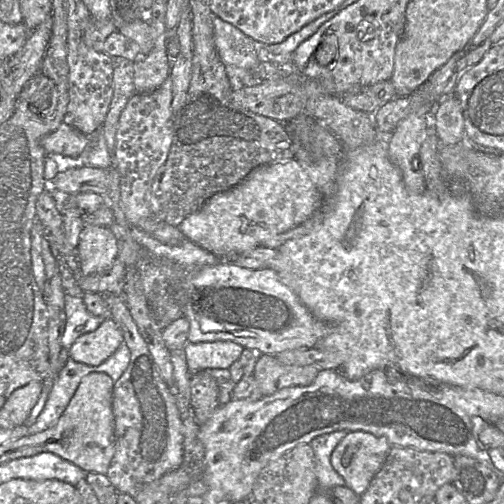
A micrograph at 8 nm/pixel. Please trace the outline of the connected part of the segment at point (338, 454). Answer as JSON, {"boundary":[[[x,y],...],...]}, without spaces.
{"boundary":[[[349,432],[333,450],[331,464],[346,486],[360,497],[382,468],[391,447],[386,438]]]}

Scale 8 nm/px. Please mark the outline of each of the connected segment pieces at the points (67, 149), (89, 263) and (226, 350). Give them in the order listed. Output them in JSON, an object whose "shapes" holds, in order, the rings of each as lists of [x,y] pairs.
{"shapes":[[[[62,122],[60,126],[41,140],[47,156],[59,154],[68,157],[80,156],[89,145],[89,136]]],[[[88,225],[80,233],[76,249],[82,273],[94,275],[113,265],[119,253],[119,241],[110,227]]],[[[232,341],[186,342],[184,352],[191,374],[212,368],[229,369],[240,359],[244,347]]]]}

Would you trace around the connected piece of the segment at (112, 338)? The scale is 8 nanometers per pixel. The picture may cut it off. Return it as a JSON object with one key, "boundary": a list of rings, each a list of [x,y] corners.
{"boundary":[[[109,315],[97,329],[78,337],[68,352],[69,358],[90,366],[107,360],[124,342],[123,333]]]}

